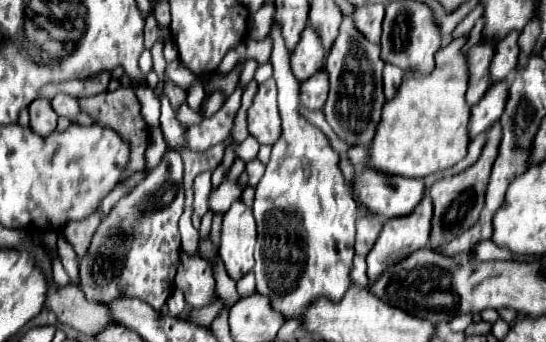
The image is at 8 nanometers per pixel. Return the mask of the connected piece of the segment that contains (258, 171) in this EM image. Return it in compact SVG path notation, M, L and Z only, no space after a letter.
M252 159L250 163L246 163L246 173L248 173L248 177L250 177L248 185L256 187L258 181L262 179L262 175L264 175L264 165L260 163L260 159Z

